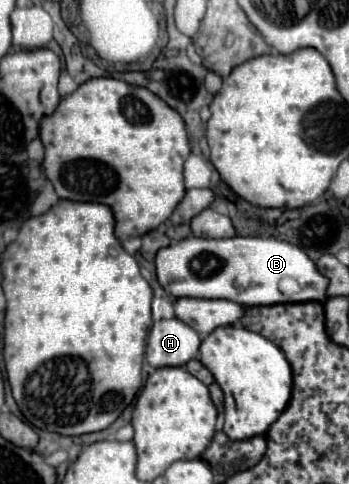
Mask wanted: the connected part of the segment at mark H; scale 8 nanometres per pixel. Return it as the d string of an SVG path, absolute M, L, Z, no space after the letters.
M177 319L155 321L147 339L147 363L151 367L185 367L199 351L201 337Z

